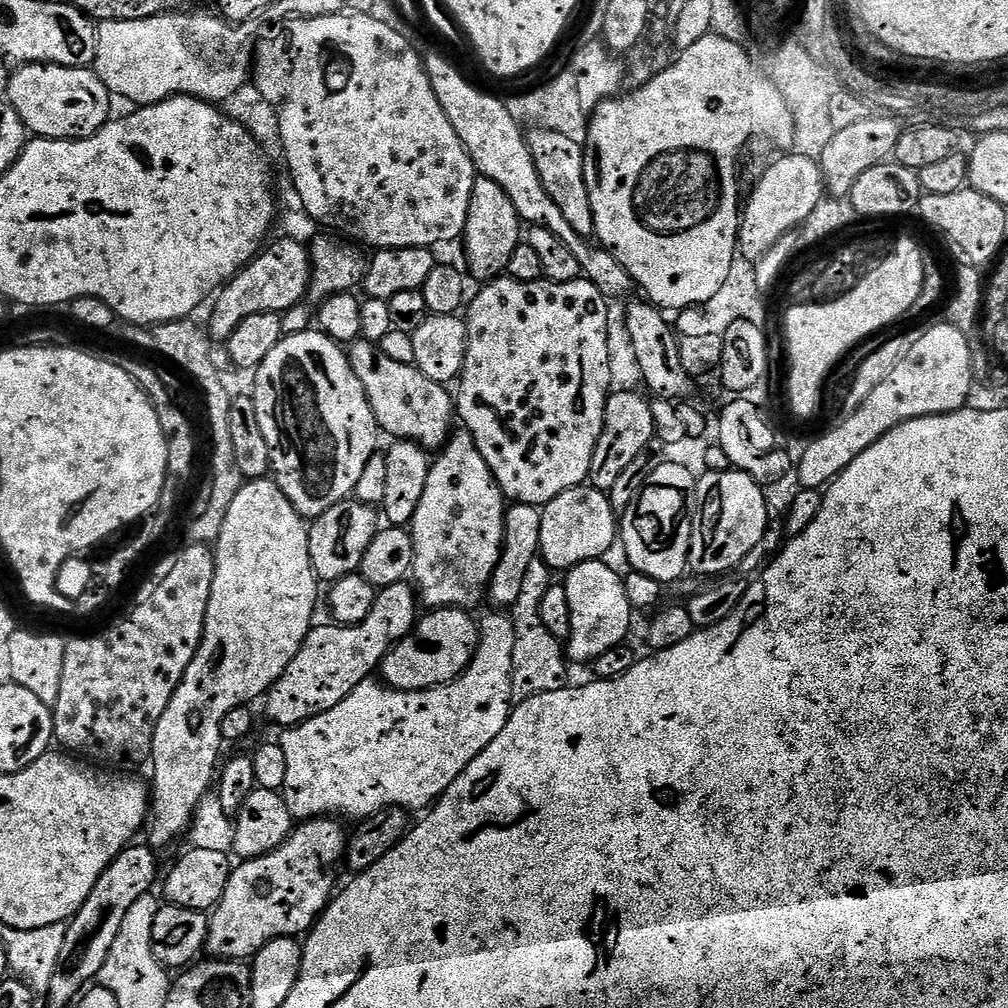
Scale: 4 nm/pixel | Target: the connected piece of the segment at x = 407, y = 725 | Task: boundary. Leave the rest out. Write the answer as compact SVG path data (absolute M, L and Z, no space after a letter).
M492 610L485 620L479 621L480 625L480 645L476 647L474 658L468 664L467 672L457 676L456 679L448 684L440 684L437 688L424 688L420 692L403 692L397 688L385 686L379 679L369 678L363 680L349 696L342 698L338 706L334 706L325 712L319 712L316 716L309 716L301 719L295 728L281 731L278 742L282 746L282 754L286 754L286 782L282 789L282 795L290 814L297 821L314 820L317 818L345 818L353 816L353 821L360 822L365 818L371 818L377 812L384 811L385 808L402 808L413 810L412 808L431 809L432 805L443 796L446 789L502 734L502 726L506 726L508 716L514 707L511 698L512 667L514 666L514 642L515 642L515 622L511 615L505 614L500 610Z

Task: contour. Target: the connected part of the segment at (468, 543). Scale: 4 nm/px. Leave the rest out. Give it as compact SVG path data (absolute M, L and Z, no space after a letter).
M457 431L437 456L440 457L432 460L430 478L426 478L426 491L422 494L422 502L418 502L418 510L410 525L414 542L414 562L410 576L418 589L419 603L423 607L425 604L425 609L476 610L480 603L485 603L491 576L503 550L506 501L496 479L492 477L490 466L486 466L486 458L482 458L468 431Z

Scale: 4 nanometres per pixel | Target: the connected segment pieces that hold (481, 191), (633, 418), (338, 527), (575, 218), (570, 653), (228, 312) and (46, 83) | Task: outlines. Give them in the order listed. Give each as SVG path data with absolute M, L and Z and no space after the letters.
M477 177L471 194L470 214L464 228L462 245L468 258L467 271L487 282L497 279L508 270L510 256L522 240L522 221L509 195L492 179Z
M612 392L606 402L606 414L594 458L590 462L588 480L591 487L600 492L609 492L614 482L626 471L626 466L638 458L638 454L649 451L651 441L656 435L654 414L649 397L639 396L640 392Z
M349 498L330 506L326 514L315 517L308 530L310 562L321 581L331 582L360 571L360 563L366 554L366 546L378 531L378 512L373 505L364 504L355 498Z
M541 126L532 128L527 133L528 148L534 158L534 166L540 175L542 186L550 198L562 210L566 222L578 230L578 234L585 238L595 237L594 210L590 206L590 194L586 190L586 174L584 173L584 144L560 134L558 130Z
M603 559L582 562L578 566L567 569L568 580L563 581L566 598L570 598L570 634L566 641L566 656L569 661L594 662L606 650L625 643L629 639L628 631L632 628L634 609L630 598L626 596L621 573L616 573Z
M276 238L255 256L245 268L241 268L219 292L215 293L213 316L206 324L206 331L213 341L227 342L250 318L259 312L288 312L307 297L311 282L311 258L303 243L292 239Z
M25 64L8 80L6 99L18 110L33 137L45 140L84 140L108 123L114 103L108 87L91 67L67 68L57 64Z

